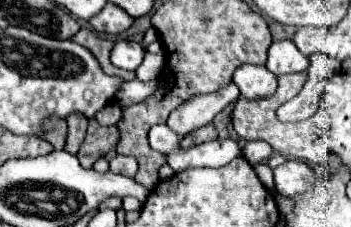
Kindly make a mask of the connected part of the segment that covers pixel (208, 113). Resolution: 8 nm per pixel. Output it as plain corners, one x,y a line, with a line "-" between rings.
234,83
226,89
218,89
208,95
192,95
188,101
178,105
170,117
168,127
178,133
178,139
184,139
188,133
208,125
216,113
220,113
226,105
234,103
240,97
240,91

